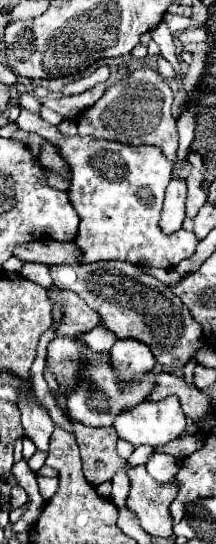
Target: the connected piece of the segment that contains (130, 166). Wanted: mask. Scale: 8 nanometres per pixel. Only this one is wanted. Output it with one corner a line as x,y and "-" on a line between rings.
21,108
17,126
57,142
65,162
71,166
71,204
77,210
81,224
77,232
77,246
85,262
121,260
141,266
175,268
181,260
191,258
199,244
193,232
179,230
163,234
159,216
163,210
163,192
171,180
171,164
155,146
129,146
113,140
93,136
63,136
61,130
33,112

